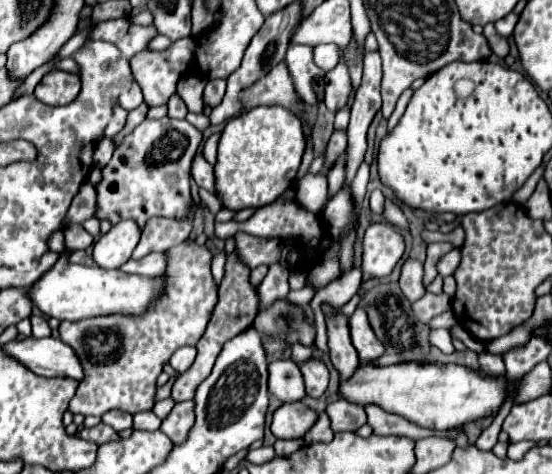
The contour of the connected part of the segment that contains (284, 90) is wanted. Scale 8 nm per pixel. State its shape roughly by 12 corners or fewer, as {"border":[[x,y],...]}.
{"border":[[285,61],[241,91],[243,111],[279,105],[303,121],[307,149],[297,181],[313,163],[311,123]]}

